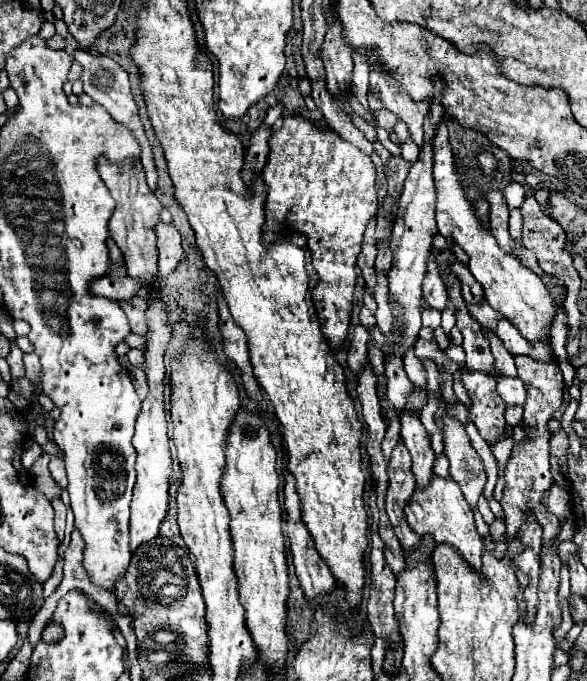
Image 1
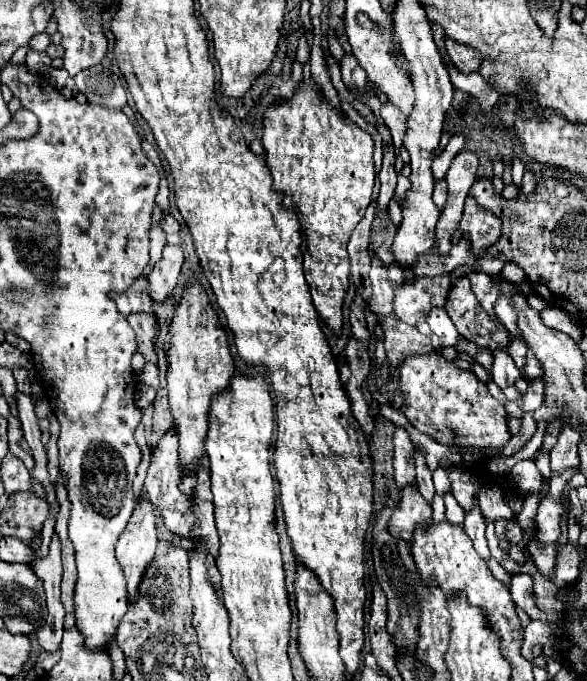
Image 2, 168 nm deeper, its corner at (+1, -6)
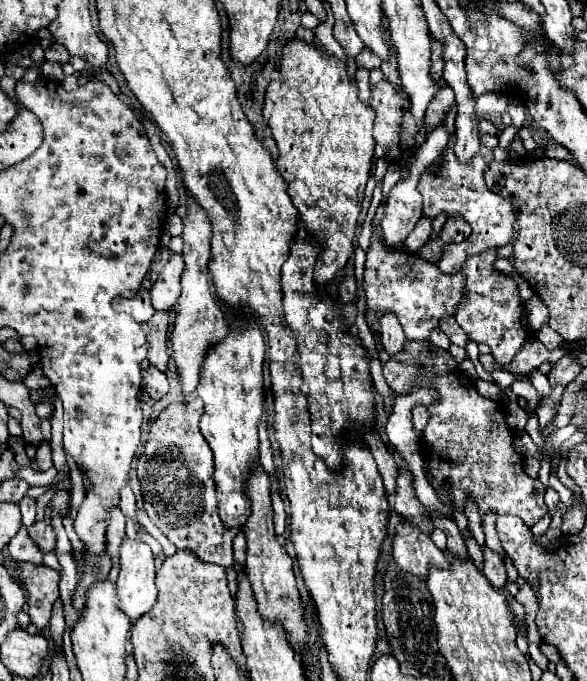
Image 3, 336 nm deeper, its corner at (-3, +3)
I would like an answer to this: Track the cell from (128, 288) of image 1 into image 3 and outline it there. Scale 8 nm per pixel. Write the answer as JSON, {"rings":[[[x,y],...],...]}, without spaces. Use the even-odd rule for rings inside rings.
{"rings":[[[137,294],[135,298],[117,298],[117,304],[121,306],[123,312],[131,314],[137,322],[149,320],[153,316],[153,312],[155,312],[155,308],[151,304],[151,298],[141,296],[141,294]]]}

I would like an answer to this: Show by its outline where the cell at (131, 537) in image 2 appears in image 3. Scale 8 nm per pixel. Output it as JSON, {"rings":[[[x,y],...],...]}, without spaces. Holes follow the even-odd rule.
{"rings":[[[131,538],[123,540],[117,590],[121,598],[119,608],[131,622],[155,606],[155,556],[149,544]]]}

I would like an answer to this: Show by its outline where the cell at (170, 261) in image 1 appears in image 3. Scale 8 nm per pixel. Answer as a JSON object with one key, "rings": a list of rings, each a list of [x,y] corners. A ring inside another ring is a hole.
{"rings":[[[171,254],[169,262],[159,272],[159,280],[151,288],[151,302],[157,310],[167,310],[177,304],[177,298],[181,294],[179,278],[183,268],[183,254]]]}

